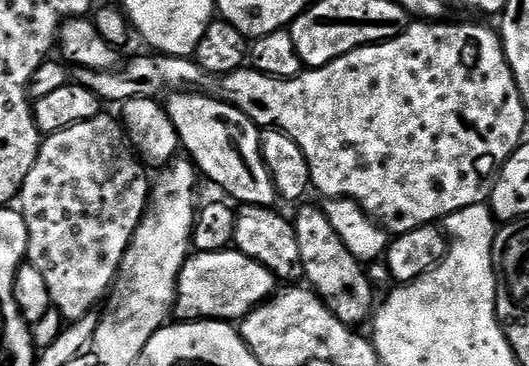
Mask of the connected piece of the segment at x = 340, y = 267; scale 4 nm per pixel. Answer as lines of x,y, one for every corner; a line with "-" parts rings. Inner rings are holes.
305,203
303,206
305,208
300,208
296,212
296,216
294,215
294,223
296,226
296,237
298,238
298,250
302,253
302,266
304,267
304,274
303,279
307,281
307,283
310,285
311,291
315,292
317,296
320,297
320,300
323,304
325,304
326,307
329,308
329,310
332,311
336,317
338,317
339,320
342,321
343,324
347,324
349,326
360,326
360,323
367,321
369,317
373,315
374,312
374,300
372,304
372,284
370,281
368,281
368,276
366,273
364,273
365,265
361,263
361,261
356,260
354,258
354,254
350,254
350,250
346,250
346,246
342,242
342,238
338,238
338,230
334,230
334,226
330,226
330,218
328,215
324,213
323,207
317,206
315,208
314,205

